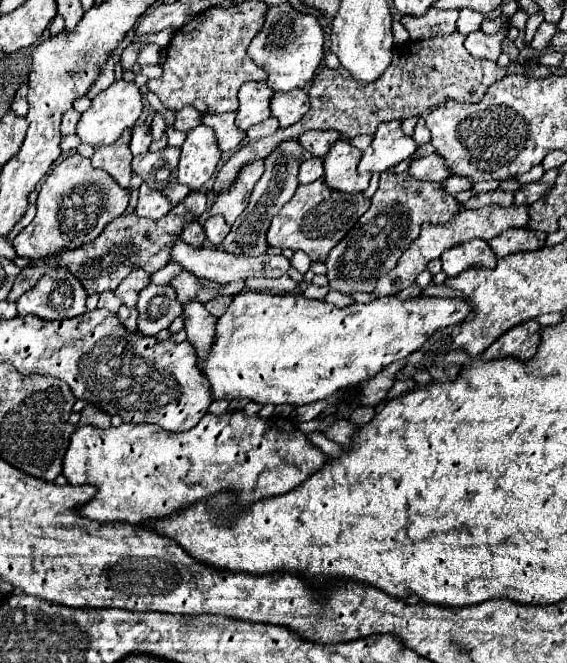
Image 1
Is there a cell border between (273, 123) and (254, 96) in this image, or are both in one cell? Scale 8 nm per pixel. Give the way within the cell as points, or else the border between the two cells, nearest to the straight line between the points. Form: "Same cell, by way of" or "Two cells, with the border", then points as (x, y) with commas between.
Two cells, with the border (246, 131), (250, 130), (253, 126), (256, 126), (257, 124), (264, 122), (265, 120), (267, 120), (267, 118), (270, 118), (271, 116)

